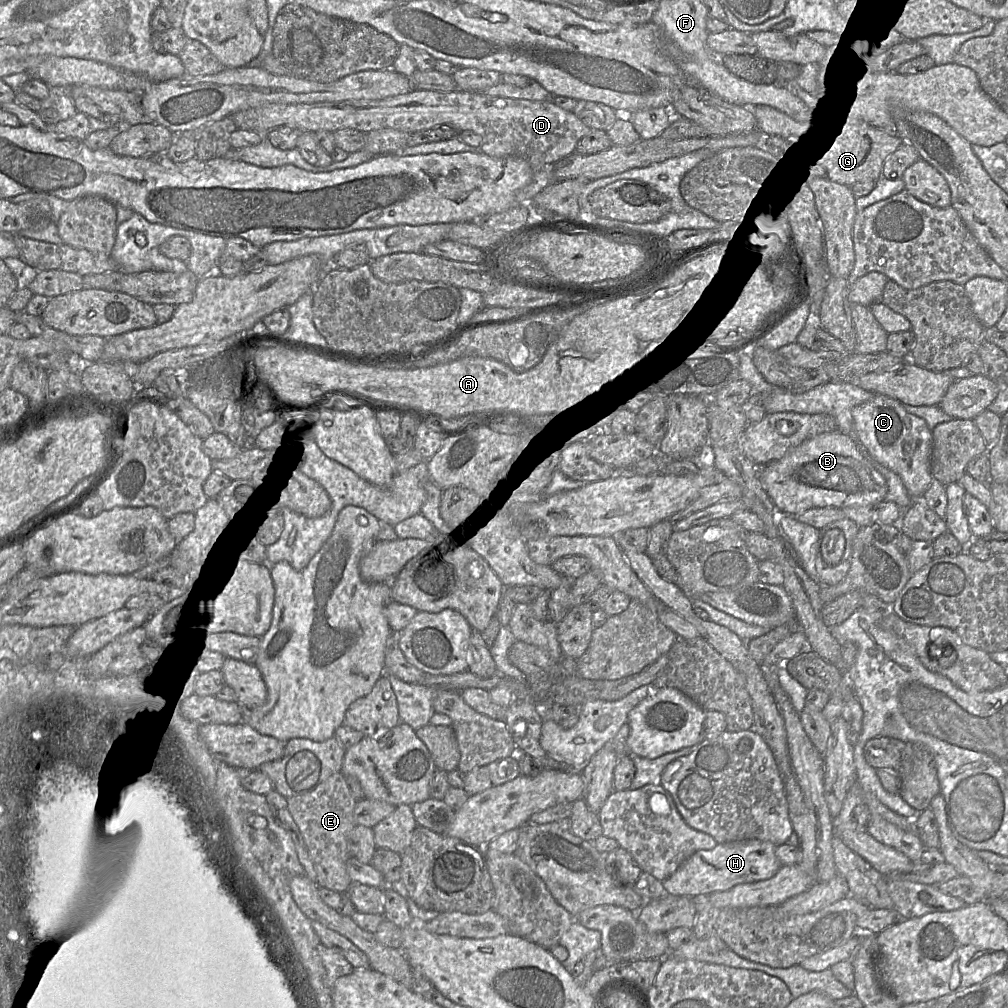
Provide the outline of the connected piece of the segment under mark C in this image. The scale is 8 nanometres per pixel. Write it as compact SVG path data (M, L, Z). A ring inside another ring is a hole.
M875 394L870 400L855 406L852 417L857 440L878 463L895 472L902 480L909 496L913 500L923 498L933 478L931 474L932 432L921 417L908 413L901 402Z

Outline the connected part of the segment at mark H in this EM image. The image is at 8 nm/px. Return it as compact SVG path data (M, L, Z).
M764 840L719 843L711 850L699 850L687 858L665 881L667 895L695 897L730 890L736 885L772 878L780 869L776 845Z

